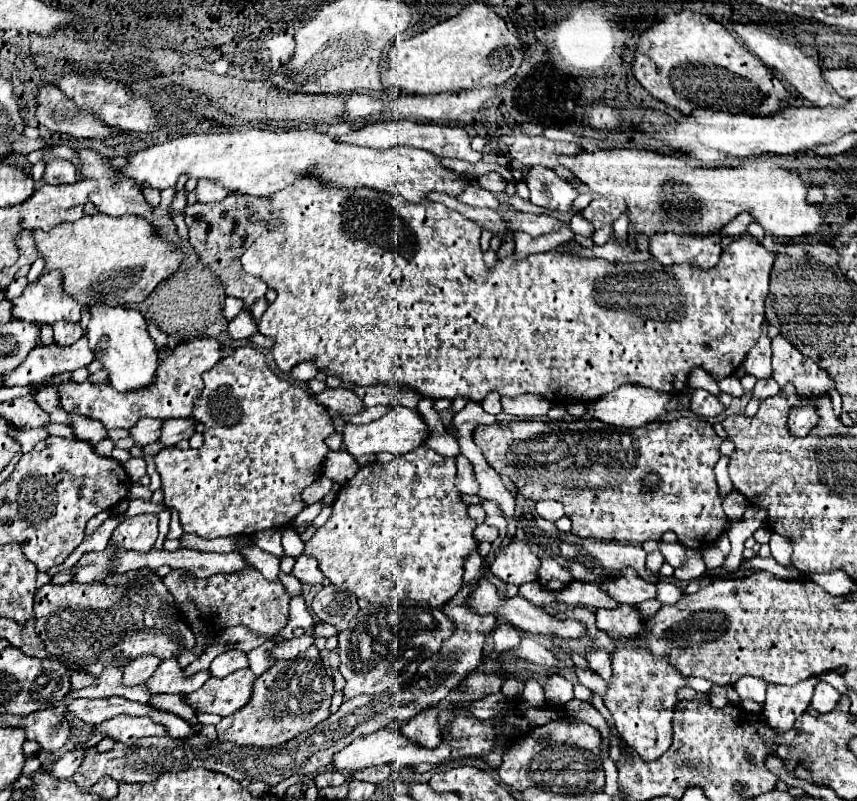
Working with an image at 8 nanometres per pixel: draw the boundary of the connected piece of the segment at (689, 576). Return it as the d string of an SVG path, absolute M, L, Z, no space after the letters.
M688 551L686 555L688 555L686 565L674 571L673 581L678 581L678 583L692 581L692 579L696 579L696 577L700 577L707 572L703 559L700 559L700 551Z

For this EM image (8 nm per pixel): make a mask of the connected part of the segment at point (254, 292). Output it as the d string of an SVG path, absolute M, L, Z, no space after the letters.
M230 193L226 199L222 199L222 209L220 209L220 203L186 205L184 219L186 219L186 225L190 229L190 233L188 233L190 245L194 247L198 259L218 275L218 279L224 285L226 295L240 297L244 301L244 309L246 311L252 309L252 305L266 295L268 287L262 279L250 279L242 273L240 257L246 251L246 247L254 239L258 239L258 235L262 233L262 227L266 227L270 221L268 199Z

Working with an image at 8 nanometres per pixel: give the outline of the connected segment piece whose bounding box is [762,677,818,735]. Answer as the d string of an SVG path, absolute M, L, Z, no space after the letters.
M806 679L796 685L768 685L766 701L762 715L766 717L766 725L776 733L784 735L794 727L794 721L798 715L802 715L808 705L812 691L816 687L818 679Z

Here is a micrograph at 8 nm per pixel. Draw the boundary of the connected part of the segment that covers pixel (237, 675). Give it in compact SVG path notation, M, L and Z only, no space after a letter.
M240 669L222 679L210 677L198 691L184 693L180 697L196 713L216 713L226 717L246 705L254 679L256 677L250 669Z

